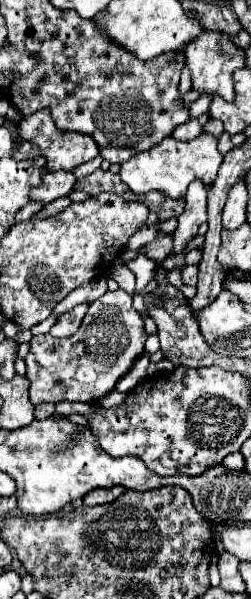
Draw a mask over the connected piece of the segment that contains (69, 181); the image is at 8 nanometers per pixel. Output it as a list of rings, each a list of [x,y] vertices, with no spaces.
[[[45,172],[41,188],[31,190],[31,200],[53,202],[59,196],[65,196],[73,190],[77,178],[73,172]]]

